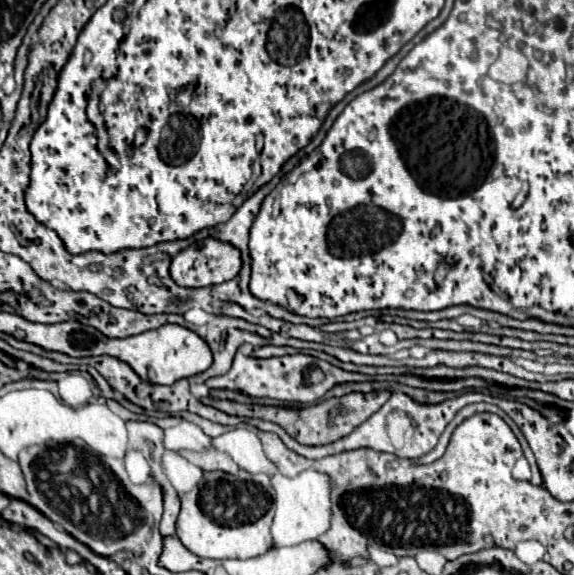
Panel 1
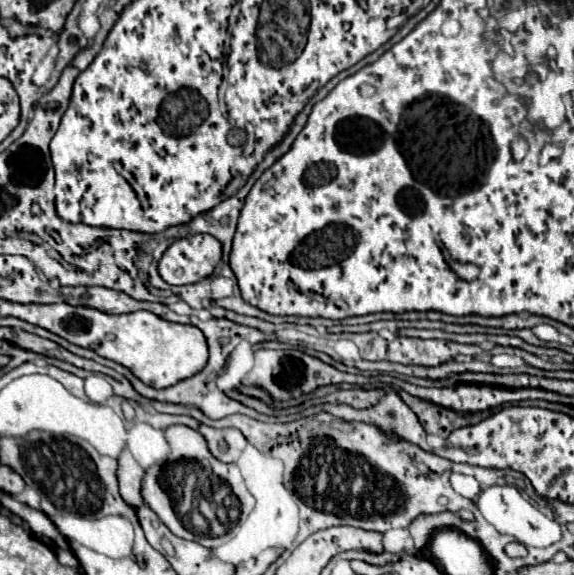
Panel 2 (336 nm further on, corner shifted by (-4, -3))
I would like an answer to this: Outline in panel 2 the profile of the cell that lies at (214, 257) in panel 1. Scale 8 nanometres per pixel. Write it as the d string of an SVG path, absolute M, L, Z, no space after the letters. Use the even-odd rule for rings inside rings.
M207 233L173 241L159 259L159 275L169 285L189 285L209 277L221 261L221 243Z

